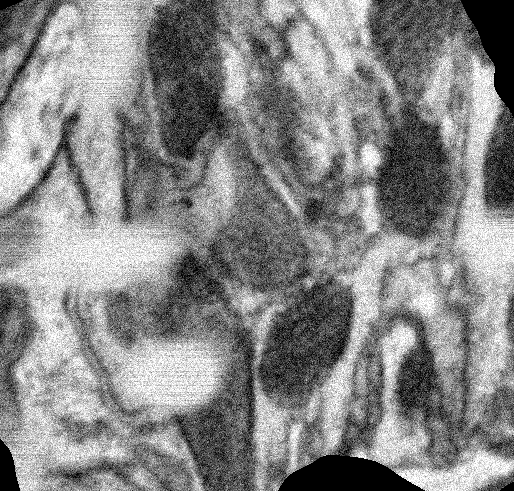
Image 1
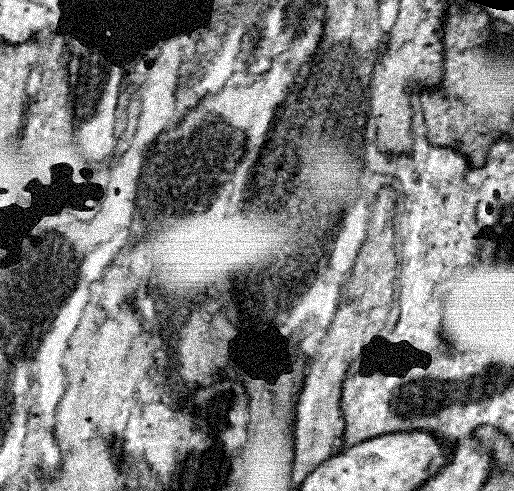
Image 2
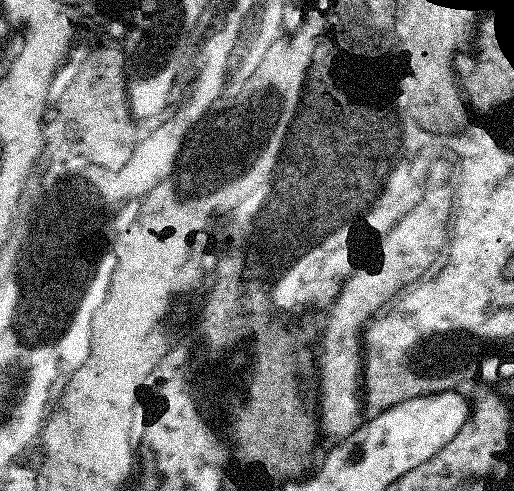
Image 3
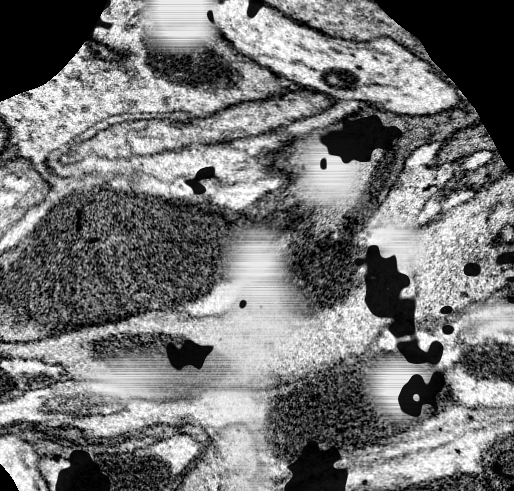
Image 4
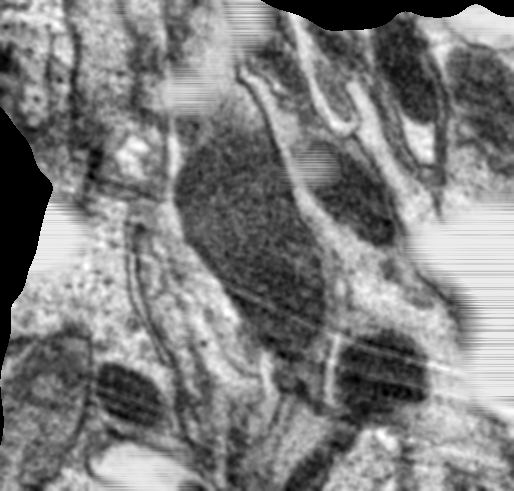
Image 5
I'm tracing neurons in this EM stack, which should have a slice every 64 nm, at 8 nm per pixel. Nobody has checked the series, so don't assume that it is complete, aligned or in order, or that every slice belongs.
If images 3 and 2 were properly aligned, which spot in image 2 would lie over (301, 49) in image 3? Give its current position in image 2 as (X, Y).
(261, 101)

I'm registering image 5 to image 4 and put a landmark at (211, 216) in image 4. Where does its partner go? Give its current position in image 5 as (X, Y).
(269, 331)

